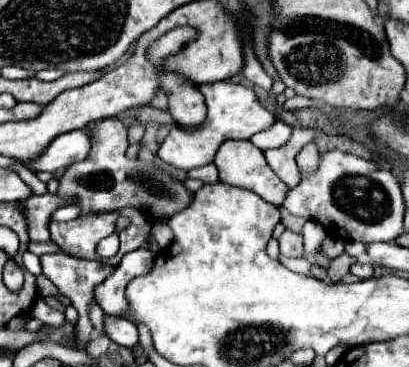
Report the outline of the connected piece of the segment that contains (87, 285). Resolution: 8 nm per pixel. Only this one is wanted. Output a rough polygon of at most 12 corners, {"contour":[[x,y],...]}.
{"contour":[[42,254],[44,276],[80,314],[74,344],[84,350],[94,288],[112,266],[66,254]]}

